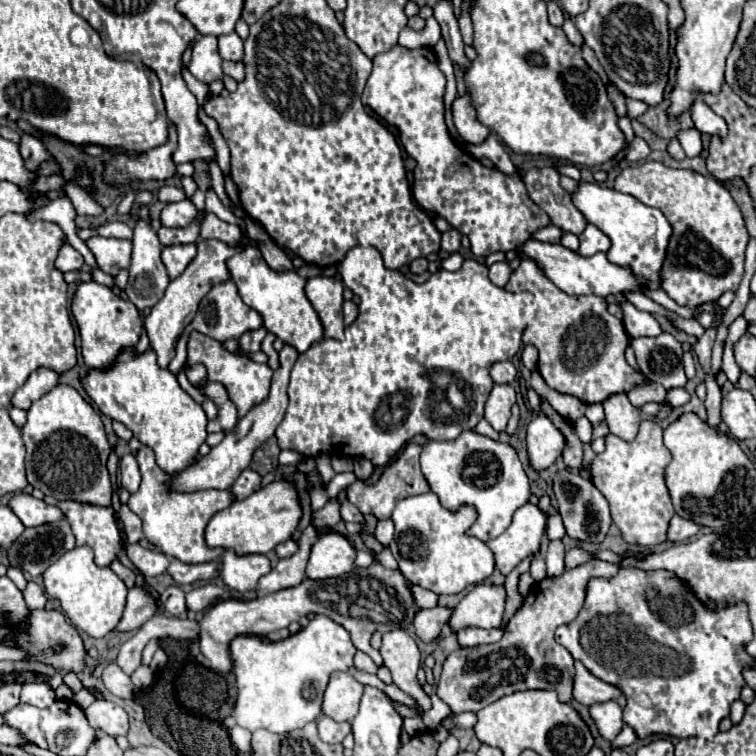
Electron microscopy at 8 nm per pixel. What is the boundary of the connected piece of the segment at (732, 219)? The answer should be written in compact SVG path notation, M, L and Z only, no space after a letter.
M662 162L624 168L614 184L646 206L658 208L672 224L662 290L682 306L716 300L722 292L736 292L744 274L744 250L750 240L742 212L732 194L714 178L692 170L674 170Z

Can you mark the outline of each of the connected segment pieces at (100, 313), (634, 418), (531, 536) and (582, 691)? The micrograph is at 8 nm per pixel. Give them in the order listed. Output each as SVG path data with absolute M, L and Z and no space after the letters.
M82 282L72 298L72 316L78 324L82 338L82 356L88 368L104 368L112 366L112 358L124 346L136 346L142 330L142 322L138 310L132 302L120 298L112 290L96 282Z
M612 394L608 400L604 400L602 406L606 412L606 424L614 436L620 436L624 440L636 438L640 414L626 394Z
M526 502L514 512L512 524L498 538L488 542L488 548L494 552L496 566L504 576L524 558L538 554L544 528L546 514L536 504Z
M576 662L576 676L574 676L574 698L580 704L586 706L594 706L594 704L602 704L608 700L616 700L620 698L622 690L602 682L600 678L592 676L580 662Z

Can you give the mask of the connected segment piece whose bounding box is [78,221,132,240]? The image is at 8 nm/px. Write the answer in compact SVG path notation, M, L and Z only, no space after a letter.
M110 222L110 224L104 224L104 226L100 226L100 228L88 228L88 230L80 230L80 232L78 232L78 236L80 236L82 240L84 240L84 238L90 238L92 234L100 234L100 236L104 237L132 240L132 228L128 228L128 232L126 232L126 228L128 228L128 226L123 222Z

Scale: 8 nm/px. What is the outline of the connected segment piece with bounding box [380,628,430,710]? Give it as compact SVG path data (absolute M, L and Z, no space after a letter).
M390 630L382 636L382 648L380 648L384 666L390 670L392 680L396 686L400 686L404 692L416 698L420 708L430 708L430 698L424 694L424 690L416 682L416 672L420 666L420 650L414 642L414 638L406 630Z

